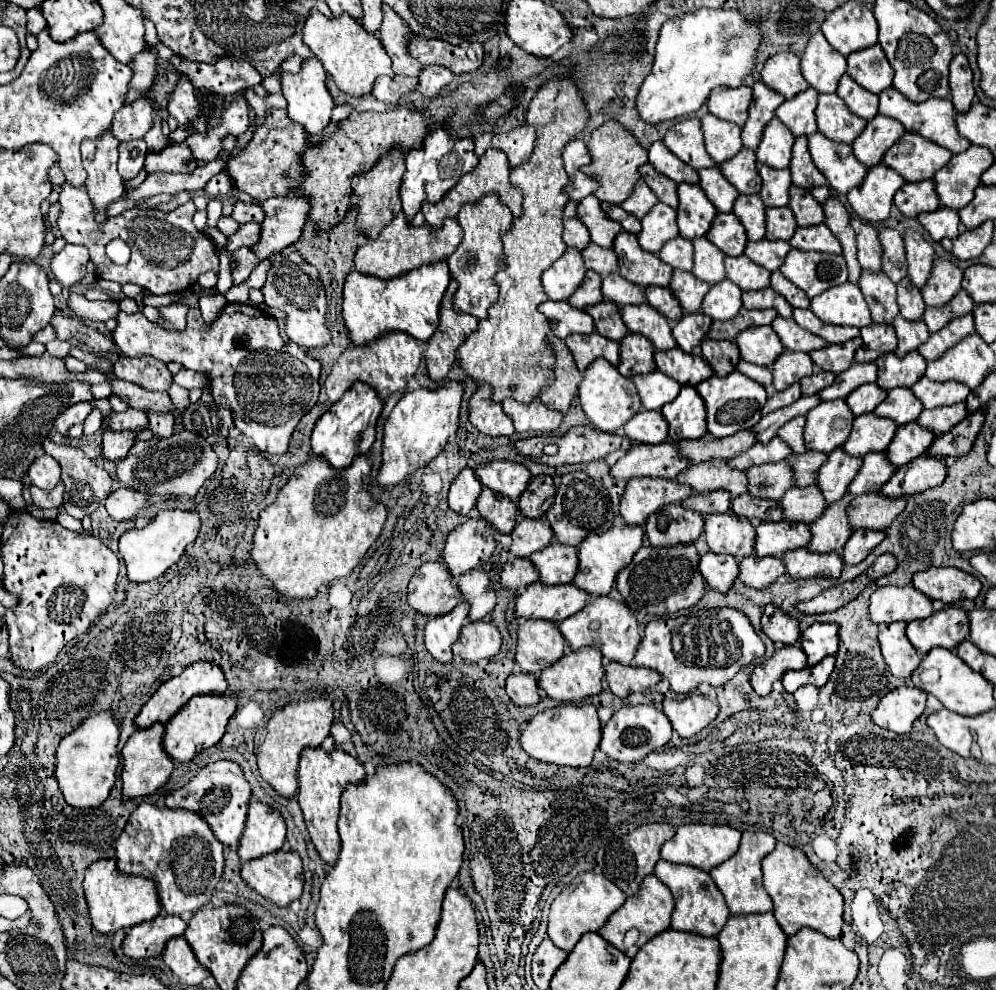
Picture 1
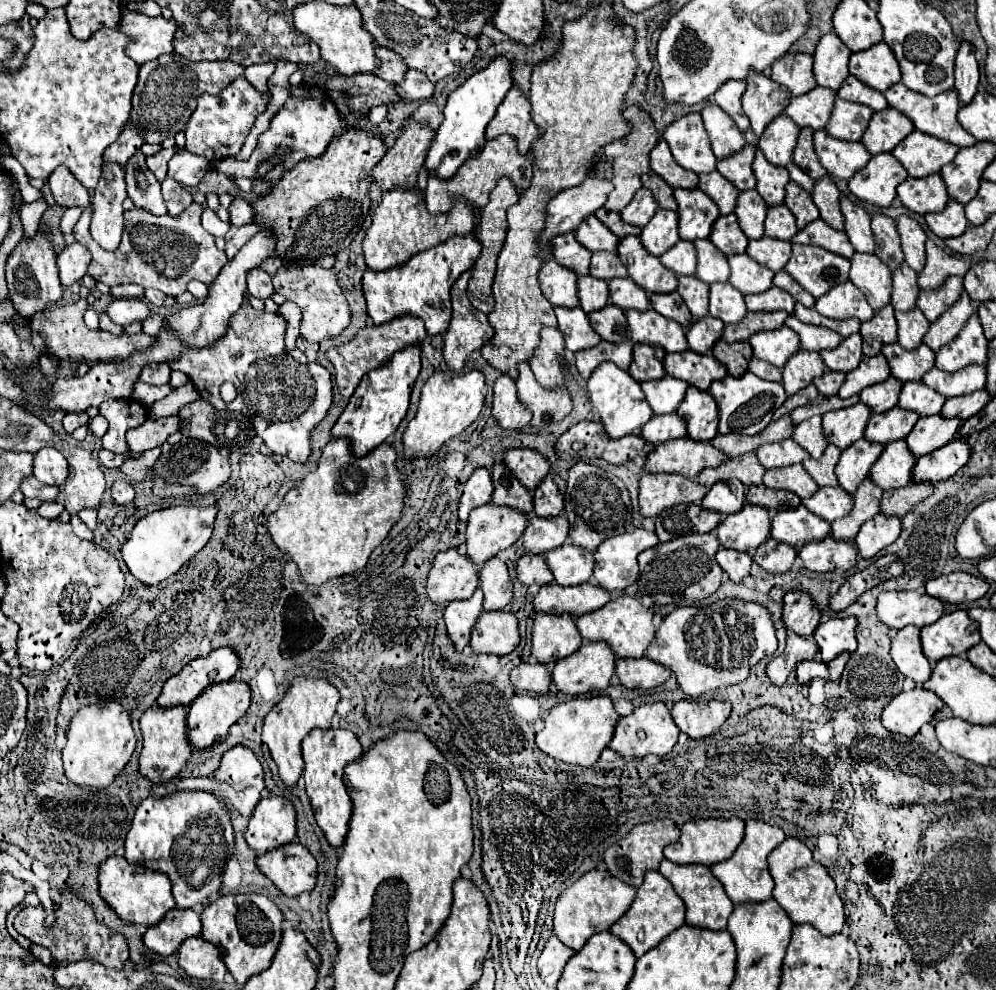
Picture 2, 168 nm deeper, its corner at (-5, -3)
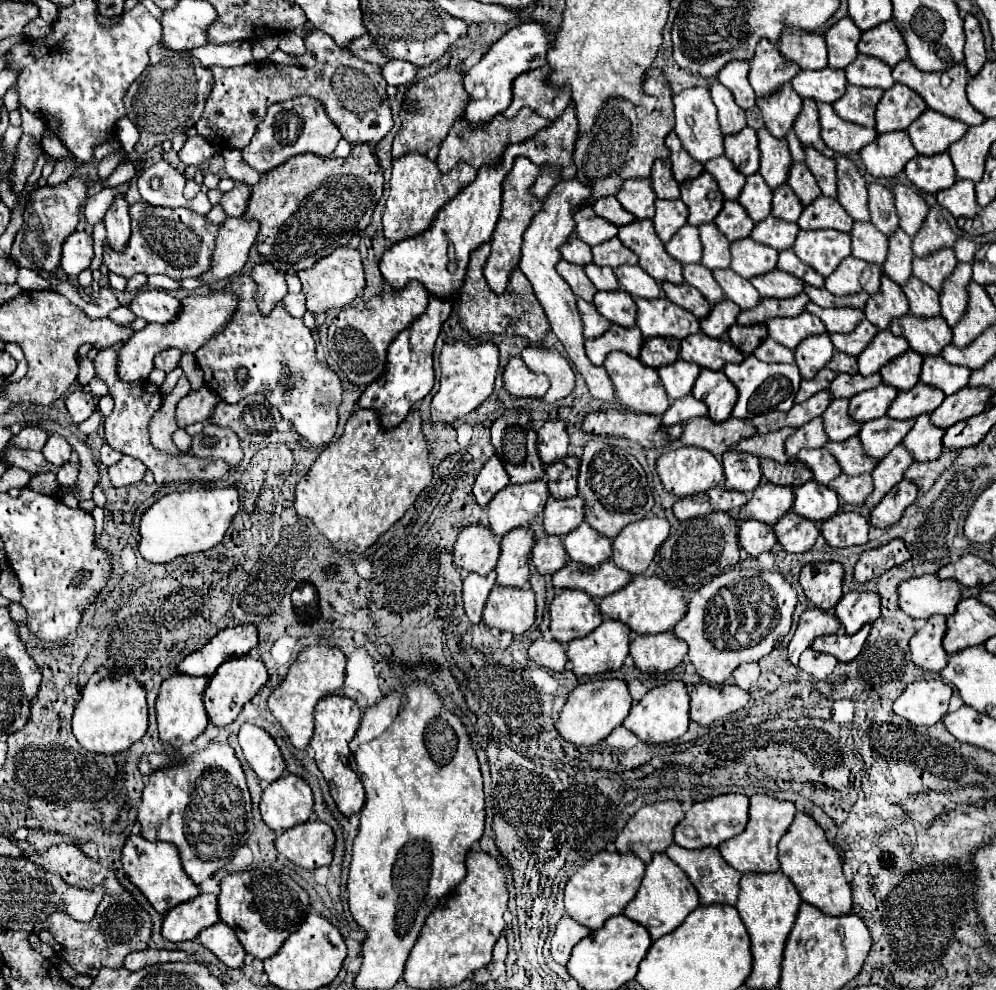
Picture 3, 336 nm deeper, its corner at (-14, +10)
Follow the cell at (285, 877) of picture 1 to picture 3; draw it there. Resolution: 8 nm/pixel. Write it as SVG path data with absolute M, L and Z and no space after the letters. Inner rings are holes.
M320 820L294 826L276 838L276 850L306 870L328 866L332 862L332 848L334 832Z

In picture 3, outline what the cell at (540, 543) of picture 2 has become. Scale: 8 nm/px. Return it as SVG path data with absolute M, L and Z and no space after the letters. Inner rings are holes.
M580 496L566 500L550 500L544 508L544 530L546 534L566 536L578 528L584 520L584 500Z

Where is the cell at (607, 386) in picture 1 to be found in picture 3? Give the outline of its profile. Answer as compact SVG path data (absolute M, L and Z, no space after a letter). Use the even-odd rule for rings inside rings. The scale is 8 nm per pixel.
M610 352L604 360L604 368L614 384L614 390L616 390L616 398L620 400L620 404L626 408L626 410L632 410L636 414L652 414L652 416L662 416L668 406L670 406L670 400L664 392L664 386L658 378L658 372L640 364L640 360L624 354L624 352Z

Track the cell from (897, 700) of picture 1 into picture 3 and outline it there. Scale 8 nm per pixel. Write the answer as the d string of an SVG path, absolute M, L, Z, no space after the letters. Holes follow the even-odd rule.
M920 680L894 700L894 712L916 726L932 726L948 712L952 688L942 680Z

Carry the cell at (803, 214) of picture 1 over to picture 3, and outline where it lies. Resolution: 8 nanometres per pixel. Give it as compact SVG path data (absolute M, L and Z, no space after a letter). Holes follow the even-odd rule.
M802 162L792 164L792 168L788 172L788 184L800 198L802 206L810 206L820 196L820 188L818 188L812 172Z

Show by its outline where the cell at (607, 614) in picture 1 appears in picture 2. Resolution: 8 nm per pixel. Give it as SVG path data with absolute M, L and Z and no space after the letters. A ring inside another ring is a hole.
M621 593L619 597L611 599L601 609L595 609L591 613L579 615L575 621L577 621L579 633L583 635L583 639L589 639L589 641L607 641L619 657L643 657L645 651L647 651L647 647L655 639L653 615L655 615L653 609L643 607L637 597Z

